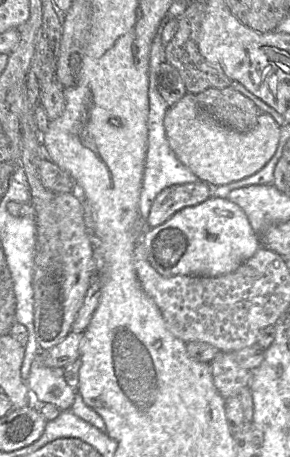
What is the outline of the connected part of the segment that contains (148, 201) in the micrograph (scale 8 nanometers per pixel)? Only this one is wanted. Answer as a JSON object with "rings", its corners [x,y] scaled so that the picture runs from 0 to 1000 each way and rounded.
{"rings":[[[534,153],[531,179],[514,179],[510,193],[510,309],[483,433],[483,475],[490,475],[497,484],[507,484],[531,435],[562,414],[593,405],[697,396],[610,346],[579,313],[566,280],[566,258],[583,232],[538,193],[541,155],[545,153]]]}

